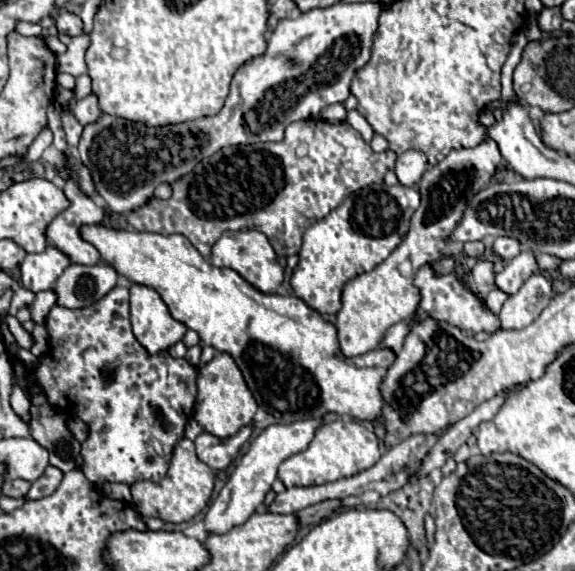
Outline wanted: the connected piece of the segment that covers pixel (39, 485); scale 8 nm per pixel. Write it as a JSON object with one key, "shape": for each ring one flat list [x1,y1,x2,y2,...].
{"shape":[[48,466,46,470,44,470,44,476,40,476,40,480,36,480,32,486,30,486,30,490,28,490,28,494,24,496,26,500,36,500,36,498,44,498,44,496,48,496,48,494,52,494,58,486,60,486,60,480,62,480,62,470,58,470,58,468,54,468,54,466]]}

